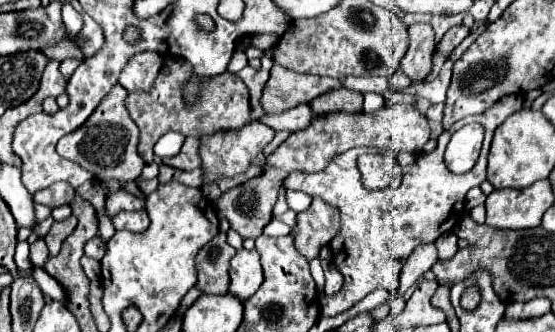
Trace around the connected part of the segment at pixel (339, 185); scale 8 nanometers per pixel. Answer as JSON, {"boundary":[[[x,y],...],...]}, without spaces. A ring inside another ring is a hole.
{"boundary":[[[504,96],[490,110],[476,114],[476,116],[468,116],[462,122],[456,122],[450,130],[440,134],[438,146],[430,154],[424,154],[424,152],[396,154],[396,160],[402,166],[404,178],[402,178],[402,186],[394,188],[394,190],[366,190],[364,188],[360,170],[356,166],[356,158],[360,154],[374,152],[372,148],[346,150],[346,152],[338,154],[336,158],[332,158],[328,168],[322,172],[316,172],[316,174],[292,172],[286,178],[286,184],[284,184],[286,188],[302,190],[314,198],[320,196],[322,200],[326,200],[328,204],[334,204],[340,210],[340,228],[332,240],[332,254],[334,254],[334,262],[338,264],[338,268],[344,276],[344,286],[342,286],[340,294],[322,296],[322,300],[320,300],[322,316],[336,316],[336,314],[352,308],[356,302],[360,302],[366,294],[370,294],[376,288],[386,288],[392,296],[398,292],[401,260],[408,258],[414,252],[414,248],[418,248],[422,244],[434,244],[438,236],[452,232],[458,216],[462,214],[466,192],[474,186],[480,186],[486,180],[486,156],[488,156],[488,148],[490,148],[494,130],[512,112],[520,110],[522,102],[524,100],[520,96]],[[470,122],[478,122],[484,126],[486,136],[484,136],[482,152],[480,152],[476,166],[470,172],[456,176],[456,174],[448,172],[444,166],[444,150],[446,150],[450,136],[456,130],[460,130],[464,124],[470,124]],[[396,190],[400,190],[400,196],[394,196]],[[398,198],[404,198],[406,210],[404,210],[404,204],[396,204]]]}

